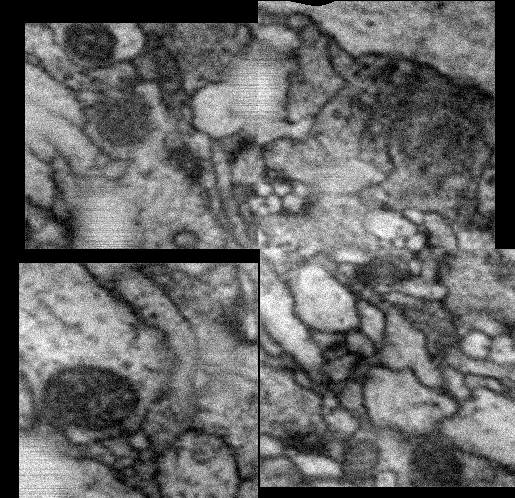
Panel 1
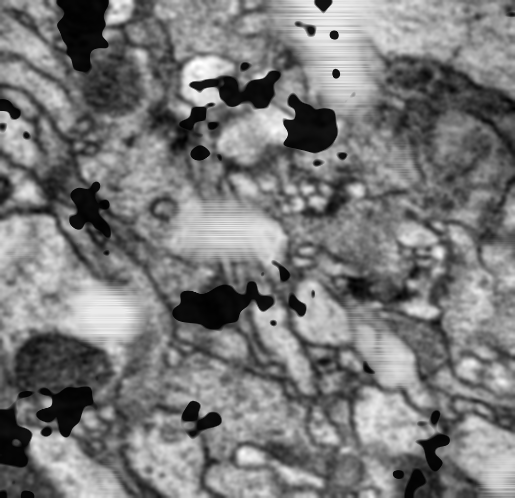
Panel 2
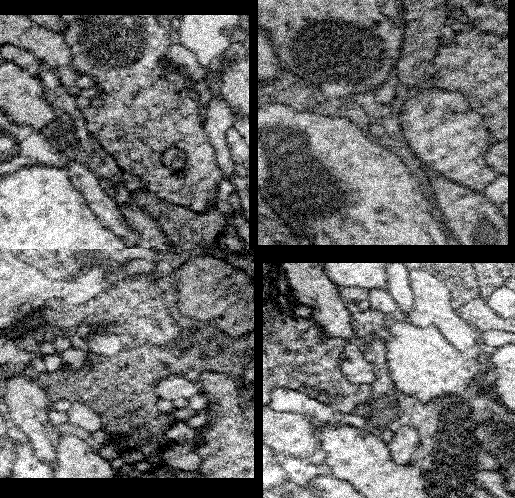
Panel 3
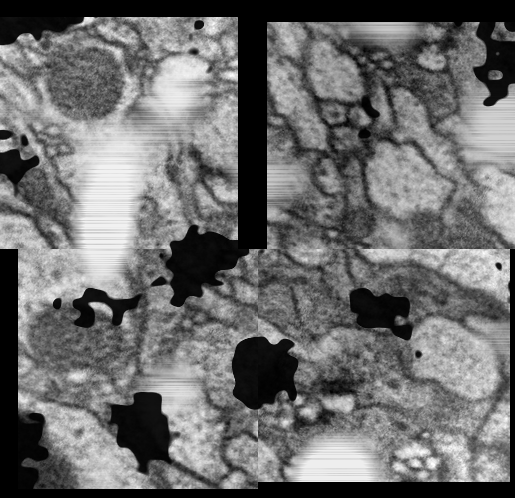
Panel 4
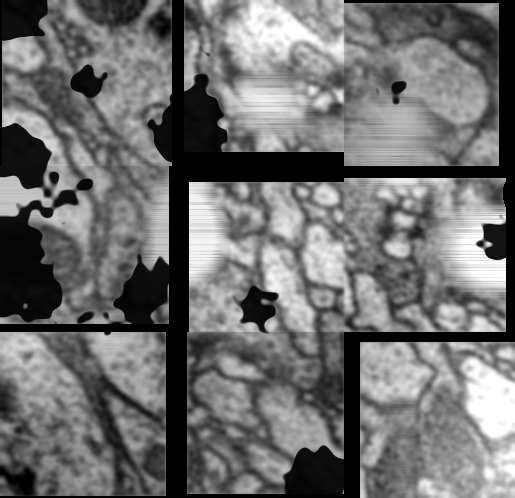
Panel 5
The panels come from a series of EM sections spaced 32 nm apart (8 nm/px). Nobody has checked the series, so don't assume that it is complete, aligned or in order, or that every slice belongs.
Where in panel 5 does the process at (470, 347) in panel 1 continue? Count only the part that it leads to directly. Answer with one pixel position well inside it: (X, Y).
(452, 317)

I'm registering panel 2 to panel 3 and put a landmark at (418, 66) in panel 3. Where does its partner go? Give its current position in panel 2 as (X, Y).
(140, 384)

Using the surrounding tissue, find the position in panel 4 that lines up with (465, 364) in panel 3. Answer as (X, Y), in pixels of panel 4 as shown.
(441, 180)

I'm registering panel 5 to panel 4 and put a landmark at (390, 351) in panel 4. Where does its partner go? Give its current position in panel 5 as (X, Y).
(380, 68)

